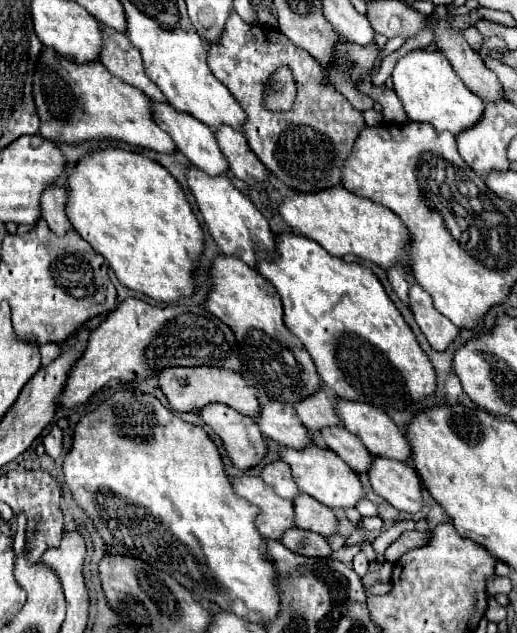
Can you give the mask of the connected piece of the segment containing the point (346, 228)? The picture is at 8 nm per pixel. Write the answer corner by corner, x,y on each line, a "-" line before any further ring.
335,186
313,194
295,194
293,198
285,198
277,206
277,212
295,232
315,240
331,256
341,258
345,254
355,254
359,258
379,264
381,268
389,268
393,262
399,262
405,268
407,258
403,248
407,246
409,238
403,222
389,208
373,200
361,198
357,194
351,194
343,186

